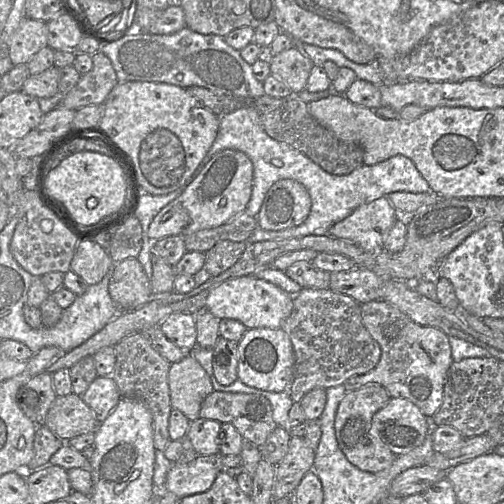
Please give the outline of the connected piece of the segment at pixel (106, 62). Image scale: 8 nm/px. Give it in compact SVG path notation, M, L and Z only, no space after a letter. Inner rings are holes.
M96 52L92 55L92 61L92 70L80 76L78 83L57 107L78 110L105 102L119 81L110 59L104 53Z

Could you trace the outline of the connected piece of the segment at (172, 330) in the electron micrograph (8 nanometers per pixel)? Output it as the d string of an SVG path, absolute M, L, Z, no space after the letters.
M172 313L159 325L161 331L172 343L189 352L197 345L195 315Z

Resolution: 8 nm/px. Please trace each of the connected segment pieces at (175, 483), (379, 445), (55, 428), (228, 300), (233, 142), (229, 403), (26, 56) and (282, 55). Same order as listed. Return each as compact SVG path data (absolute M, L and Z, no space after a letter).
M218 453L198 455L187 464L173 462L167 473L165 490L174 493L179 499L207 491L224 470L222 458Z
M371 383L360 389L349 391L341 400L335 419L335 433L338 445L348 461L358 469L376 473L389 468L396 455L373 435L372 419L391 399L388 391L378 383Z
M71 392L56 397L44 425L63 441L69 441L76 436L96 432L100 423L81 396Z
M253 275L223 282L209 293L206 310L221 319L234 319L247 329L280 328L293 309L293 296L278 286Z
M242 107L219 117L216 139L202 165L208 163L215 154L226 149L241 151L249 157L254 174L252 195L245 212L252 217L257 217L271 186L283 179L292 179L301 183L307 189L312 205L309 216L301 225L280 231L267 231L257 226L249 237L248 243L327 235L334 224L347 218L359 206L375 199L386 197L393 192L433 192L412 160L403 155L395 155L372 166L362 165L348 175L329 174L303 153L271 138L262 127L261 115L263 114L259 114L253 107Z
M213 391L202 402L199 417L216 420L220 423L230 423L244 438L257 447L263 445L272 431L277 427L273 420L270 401L260 395Z
M25 17L11 37L8 57L14 65L27 64L41 49L48 46L47 23Z
M293 47L274 55L270 71L290 88L293 96L305 90L313 66L307 54Z

